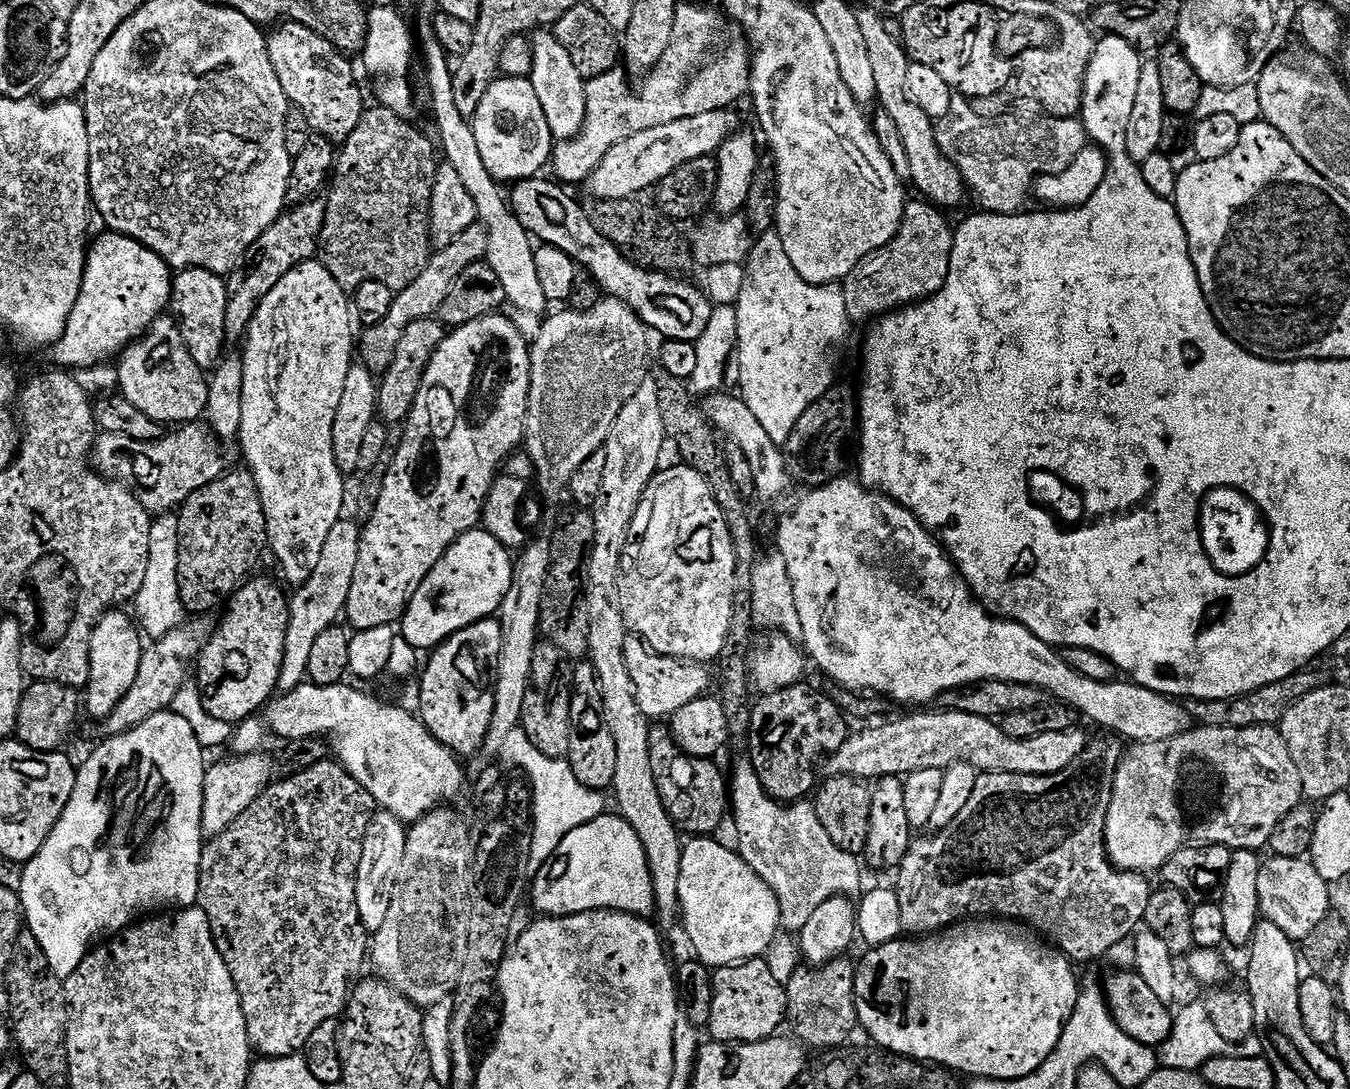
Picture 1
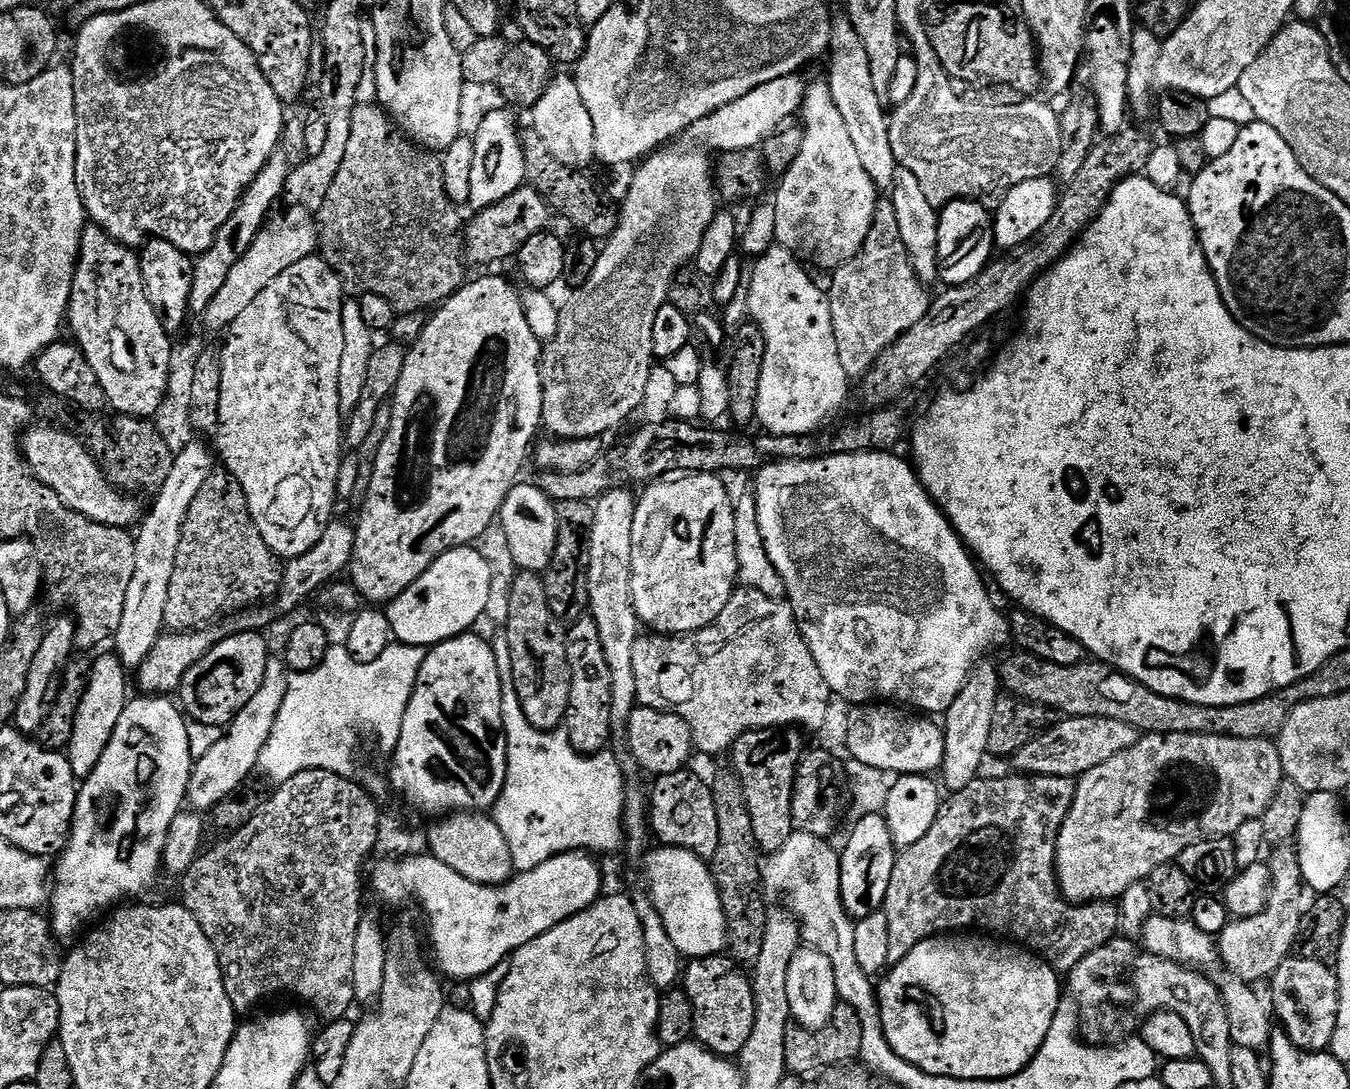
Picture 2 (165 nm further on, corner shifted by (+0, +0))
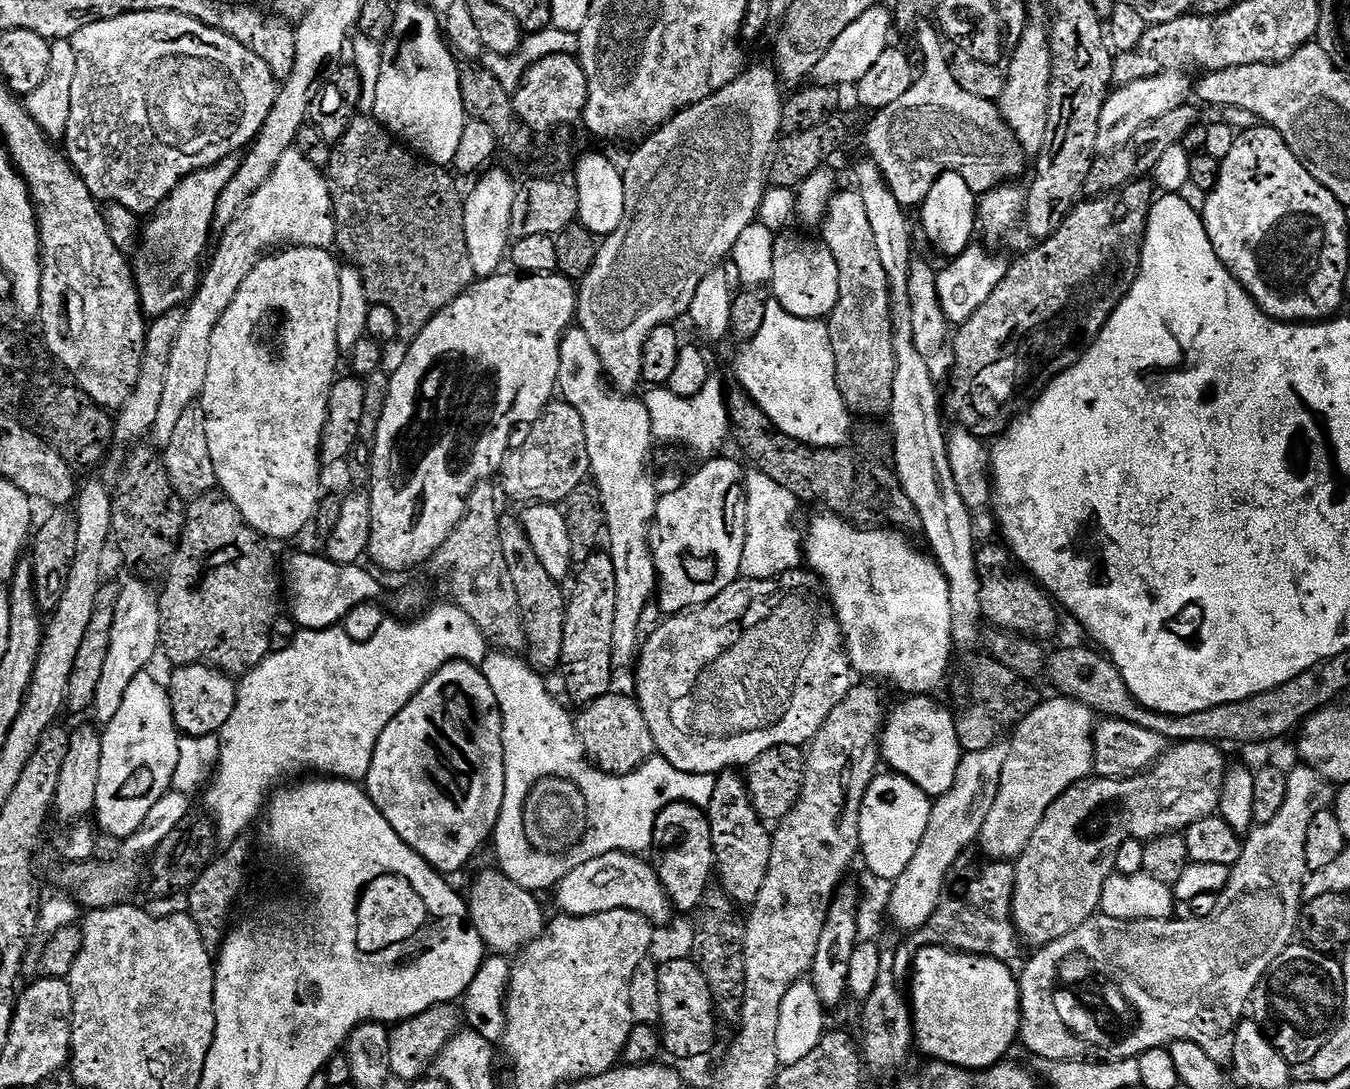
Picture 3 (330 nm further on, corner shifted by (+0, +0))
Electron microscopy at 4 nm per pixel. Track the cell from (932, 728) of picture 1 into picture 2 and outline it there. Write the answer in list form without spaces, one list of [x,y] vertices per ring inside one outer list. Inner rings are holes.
[[[1069,716],[1059,721],[1061,724],[1053,723],[1044,729],[1040,735],[1024,744],[1017,750],[1015,756],[1011,757],[1010,764],[1013,764],[1015,771],[1020,774],[1031,774],[1033,776],[1067,776],[1079,778],[1094,770],[1094,766],[1102,766],[1114,754],[1120,754],[1134,744],[1138,733],[1132,724],[1118,722],[1114,718],[1102,718],[1101,716]]]

